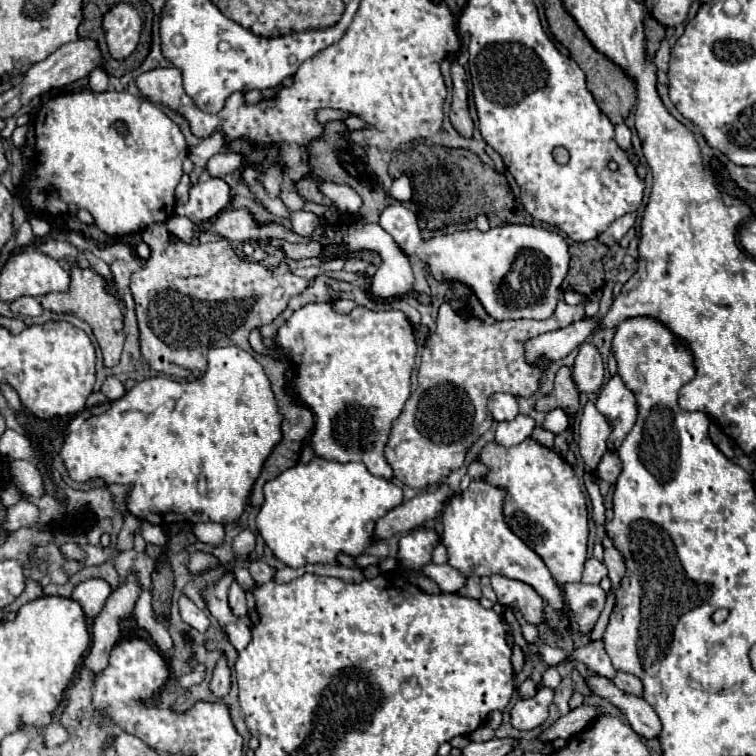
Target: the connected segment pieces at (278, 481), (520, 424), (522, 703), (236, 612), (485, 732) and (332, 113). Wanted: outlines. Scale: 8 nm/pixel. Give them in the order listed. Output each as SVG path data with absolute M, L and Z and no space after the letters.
M315 458L309 464L295 464L295 468L287 468L277 478L267 480L263 486L265 502L257 516L257 528L265 538L267 546L273 554L291 568L301 568L305 564L333 564L337 566L337 554L345 552L349 556L359 556L371 542L375 520L385 516L393 506L397 506L403 498L399 486L385 478L373 476L361 462L327 462Z
M519 414L519 416L517 416L515 420L511 420L511 422L499 422L493 442L499 444L499 446L505 446L505 448L515 446L515 444L523 442L525 438L529 438L531 432L533 432L533 428L535 428L533 418Z
M539 688L533 698L519 700L511 710L511 724L517 730L533 730L541 726L549 716L549 704L553 700L551 688Z
M237 582L231 584L229 588L229 608L235 618L247 616L247 606L245 606L245 592L239 588Z
M483 724L483 726L479 726L471 736L469 736L469 740L471 742L487 742L487 740L491 740L495 736L495 732L487 726L487 724Z
M325 108L325 110L319 110L319 112L317 112L317 118L319 118L321 124L323 124L323 122L329 122L329 120L341 120L341 118L345 118L345 116L347 116L347 112L331 110L331 108Z

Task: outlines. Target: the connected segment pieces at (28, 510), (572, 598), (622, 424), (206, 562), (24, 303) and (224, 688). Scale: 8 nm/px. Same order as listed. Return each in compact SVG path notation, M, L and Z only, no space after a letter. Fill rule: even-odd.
M21 500L19 504L7 508L7 518L3 522L3 528L15 532L19 528L35 528L37 524L39 524L39 508L27 500Z
M583 582L565 584L563 598L569 604L569 626L573 634L589 634L605 606L605 590Z
M613 374L607 384L599 390L597 396L597 410L613 424L611 442L615 448L621 446L625 434L633 428L637 418L637 404L635 394L629 392L629 388L623 384L623 378L619 374Z
M197 552L197 554L191 554L191 560L189 560L189 568L193 572L201 572L205 568L211 568L215 564L215 558L211 554L203 554L203 552Z
M21 296L17 298L15 302L9 304L11 312L15 314L21 314L21 316L39 316L43 312L43 306L37 298L31 298L31 296Z
M221 656L221 660L217 662L209 688L211 688L213 696L217 696L217 698L223 698L223 696L229 694L229 688L231 688L231 670L227 666L227 658L225 656Z

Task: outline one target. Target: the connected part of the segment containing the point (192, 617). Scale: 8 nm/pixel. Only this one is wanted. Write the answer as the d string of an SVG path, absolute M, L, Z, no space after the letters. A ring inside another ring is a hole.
M182 595L178 601L181 618L192 628L205 633L211 623L206 614L199 609L187 596Z

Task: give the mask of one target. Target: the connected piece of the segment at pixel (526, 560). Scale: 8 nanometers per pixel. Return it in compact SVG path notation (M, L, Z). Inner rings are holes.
M483 476L471 480L469 488L459 494L459 498L451 498L447 508L443 510L443 544L449 552L449 564L457 570L461 570L465 576L477 574L477 576L491 576L491 574L503 574L513 580L527 582L533 586L543 600L547 600L555 610L563 608L561 590L553 582L547 566L543 560L511 532L509 524L503 520L503 500L507 496L505 488L495 488L493 484L487 484Z

